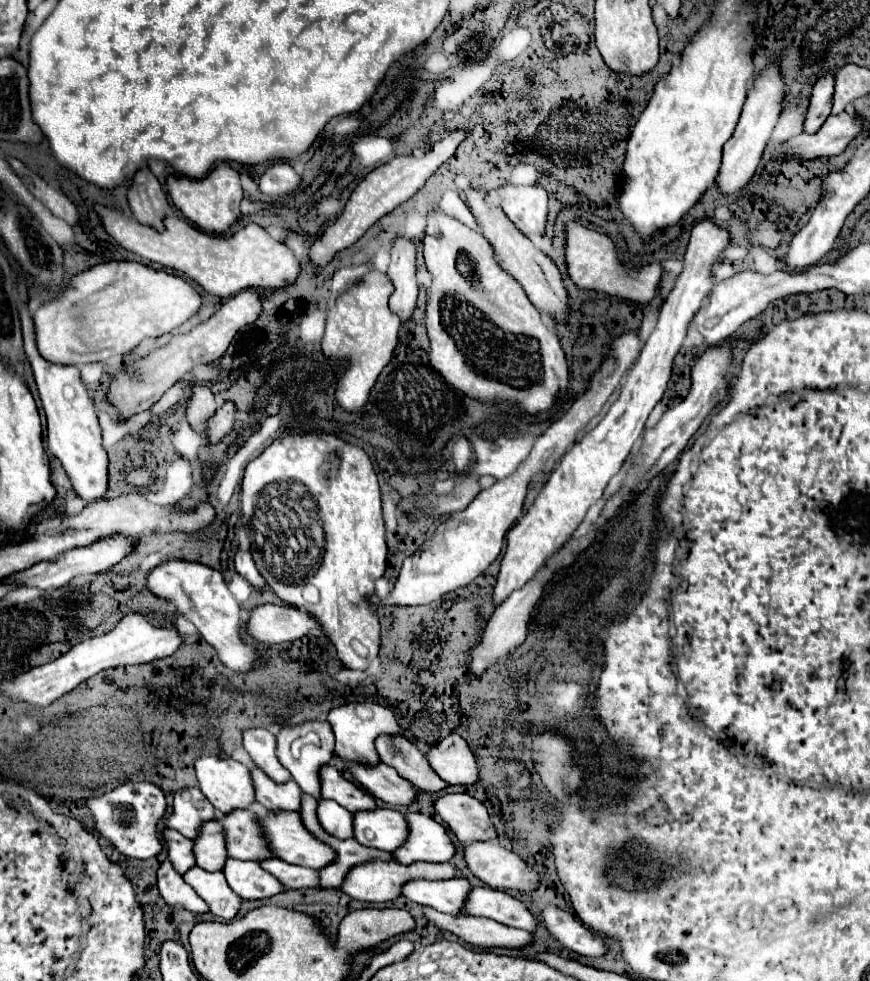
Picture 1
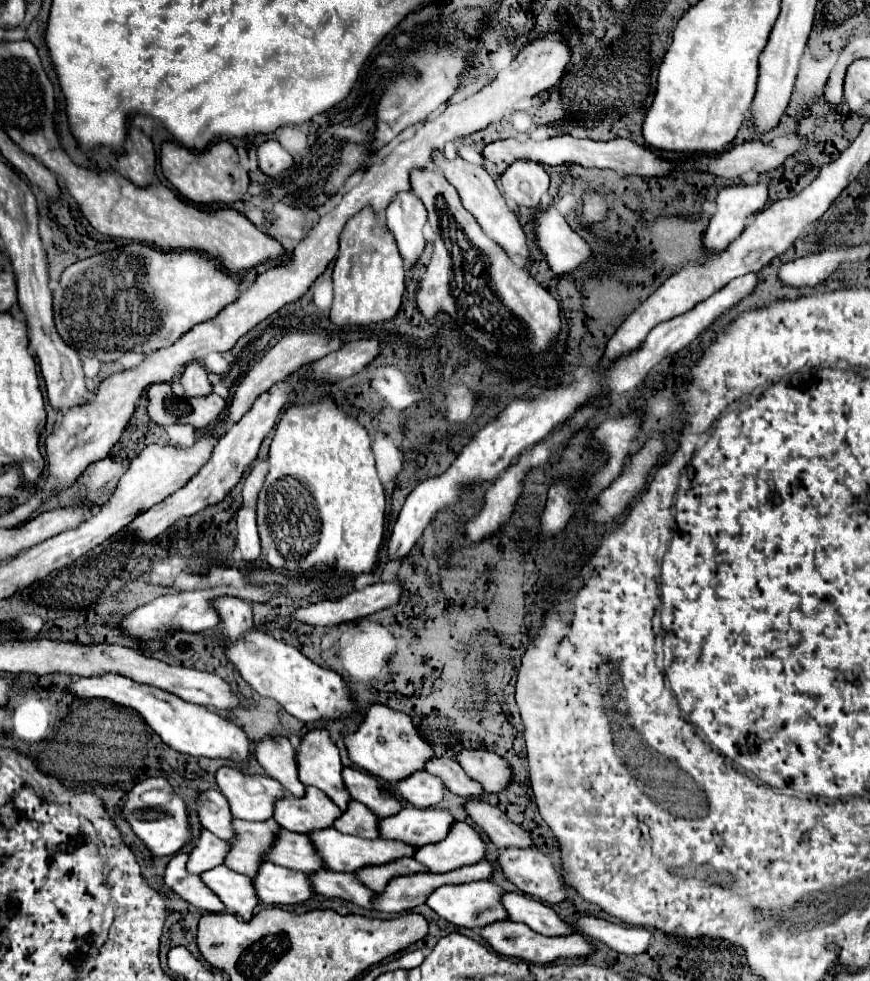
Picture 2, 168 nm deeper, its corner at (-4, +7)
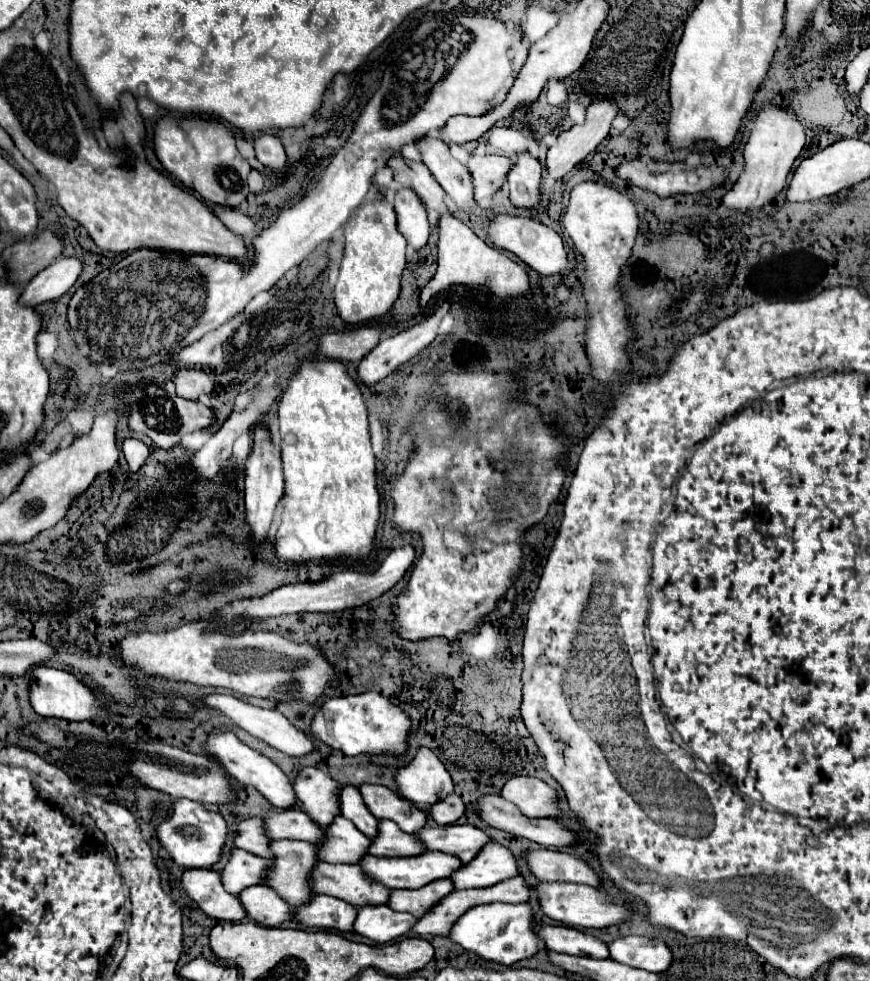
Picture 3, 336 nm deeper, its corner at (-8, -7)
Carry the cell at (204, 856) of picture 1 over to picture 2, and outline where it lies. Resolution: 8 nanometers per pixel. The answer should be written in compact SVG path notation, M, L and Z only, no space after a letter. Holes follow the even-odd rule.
M233 819L231 825L235 827L235 837L231 839L231 853L227 853L225 865L237 873L253 877L261 863L263 849L271 847L279 825L273 819L261 823Z

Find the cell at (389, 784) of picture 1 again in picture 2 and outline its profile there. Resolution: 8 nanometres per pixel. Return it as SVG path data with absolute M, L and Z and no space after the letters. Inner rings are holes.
M425 771L413 773L403 781L391 783L397 797L415 805L415 807L433 807L443 799L443 783L439 777L429 775Z

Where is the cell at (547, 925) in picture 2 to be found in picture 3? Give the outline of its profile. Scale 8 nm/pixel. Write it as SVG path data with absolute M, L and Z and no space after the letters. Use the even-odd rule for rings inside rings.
M537 927L539 939L547 945L547 949L555 953L567 953L567 955L581 955L581 957L595 957L595 959L607 959L607 943L601 939L577 931L573 927Z

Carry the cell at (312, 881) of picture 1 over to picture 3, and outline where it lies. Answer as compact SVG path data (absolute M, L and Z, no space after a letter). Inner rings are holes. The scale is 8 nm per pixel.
M387 905L379 907L359 907L357 919L355 919L355 931L369 937L375 943L389 943L397 937L403 937L411 931L411 923L415 923L415 917L409 913L397 913L391 911Z

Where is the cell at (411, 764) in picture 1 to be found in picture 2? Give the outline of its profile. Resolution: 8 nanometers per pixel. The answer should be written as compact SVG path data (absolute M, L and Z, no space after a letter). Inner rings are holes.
M433 757L431 761L427 761L425 771L431 773L431 775L435 775L435 777L441 777L445 789L449 789L451 793L461 795L465 799L479 797L483 793L483 789L479 787L479 783L473 781L473 779L469 779L465 775L465 771L459 767L459 763L453 761L453 759Z

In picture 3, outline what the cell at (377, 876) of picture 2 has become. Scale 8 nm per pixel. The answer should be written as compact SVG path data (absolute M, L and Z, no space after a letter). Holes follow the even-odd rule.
M439 879L429 883L427 887L421 889L395 889L391 891L391 899L389 899L389 907L395 911L407 911L415 917L423 915L423 911L427 911L427 907L439 903L439 899L443 899L443 895L451 893L455 887L451 883L451 879Z

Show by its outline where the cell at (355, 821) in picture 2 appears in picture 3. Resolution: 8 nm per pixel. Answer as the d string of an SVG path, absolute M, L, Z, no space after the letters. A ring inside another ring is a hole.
M387 819L379 823L379 835L369 847L369 853L375 857L415 857L425 851L427 849L423 847L423 843L415 839L415 833L409 835Z

